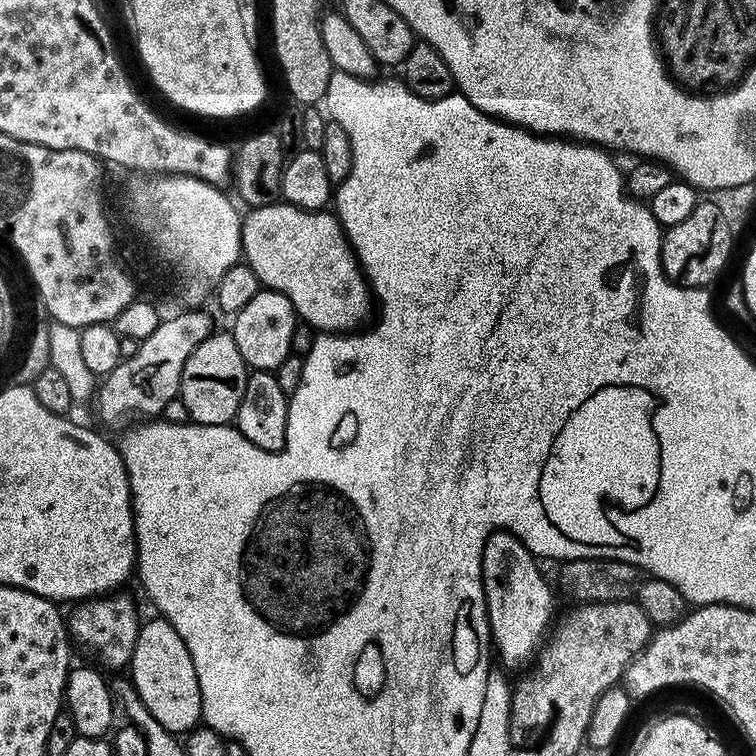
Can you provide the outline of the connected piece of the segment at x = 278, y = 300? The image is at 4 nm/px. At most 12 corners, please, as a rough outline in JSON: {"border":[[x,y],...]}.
{"border":[[262,288],[230,326],[253,371],[285,362],[298,317]]}

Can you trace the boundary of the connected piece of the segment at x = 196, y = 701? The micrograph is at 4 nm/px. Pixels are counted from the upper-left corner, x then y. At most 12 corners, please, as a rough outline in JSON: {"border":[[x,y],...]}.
{"border":[[163,618],[141,623],[130,679],[173,734],[202,720],[186,642]]}

